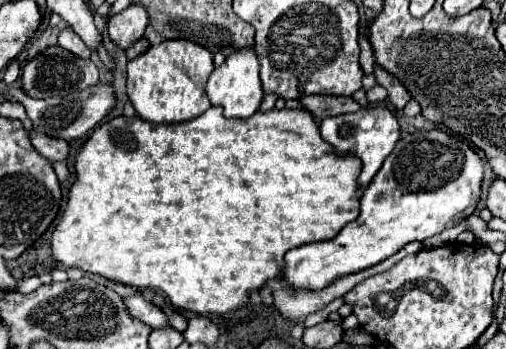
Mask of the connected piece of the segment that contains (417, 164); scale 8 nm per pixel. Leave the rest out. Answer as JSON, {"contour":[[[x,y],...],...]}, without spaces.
{"contour":[[[440,128],[400,138],[382,164],[382,170],[378,170],[370,186],[366,186],[360,216],[344,226],[332,240],[292,248],[286,254],[284,278],[292,288],[320,290],[340,276],[382,262],[410,242],[424,242],[464,222],[480,202],[482,178],[484,162],[478,150],[464,138],[452,136]]]}

